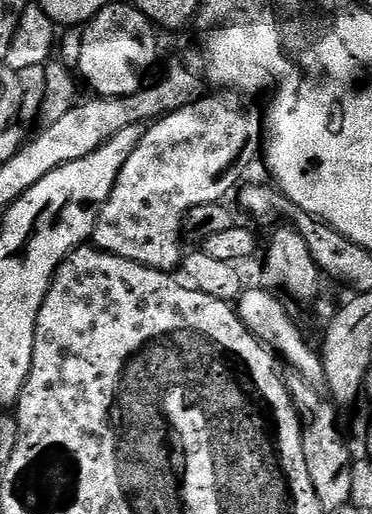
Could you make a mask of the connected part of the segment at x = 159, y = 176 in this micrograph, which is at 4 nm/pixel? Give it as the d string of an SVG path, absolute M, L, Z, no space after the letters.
M204 94L195 102L185 104L180 111L154 120L144 130L137 149L129 153L129 161L120 169L113 193L95 222L93 243L100 251L137 261L149 269L174 272L185 258L183 220L197 205L223 203L226 195L240 186L239 178L258 155L260 158L265 143L265 115L255 107L246 107L242 94L215 94L219 95Z

